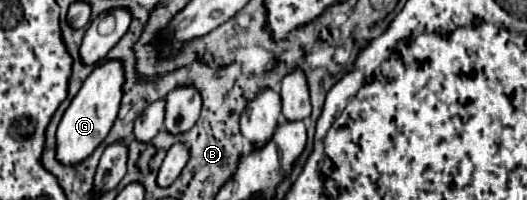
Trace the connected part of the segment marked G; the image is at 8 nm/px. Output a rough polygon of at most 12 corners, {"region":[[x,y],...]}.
{"region":[[103,61],[57,129],[57,159],[83,161],[121,107],[125,65]]}

